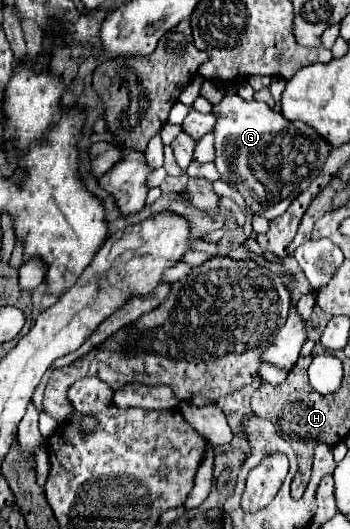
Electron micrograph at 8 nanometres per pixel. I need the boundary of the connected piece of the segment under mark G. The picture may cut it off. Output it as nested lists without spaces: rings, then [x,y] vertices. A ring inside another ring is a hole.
[[[226,94],[220,104],[212,106],[212,114],[216,116],[214,164],[222,180],[244,196],[254,214],[268,220],[286,212],[290,202],[320,174],[330,154],[330,146],[310,126],[282,118],[266,102],[246,102],[238,94]]]

